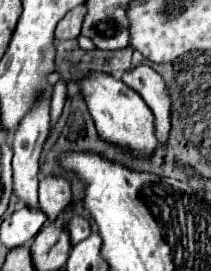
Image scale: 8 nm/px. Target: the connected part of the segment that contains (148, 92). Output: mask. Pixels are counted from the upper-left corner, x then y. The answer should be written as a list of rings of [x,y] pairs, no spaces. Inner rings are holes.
[[[139,65],[123,73],[123,83],[135,89],[155,115],[155,135],[159,141],[167,139],[169,133],[169,97],[163,79],[149,65]]]

